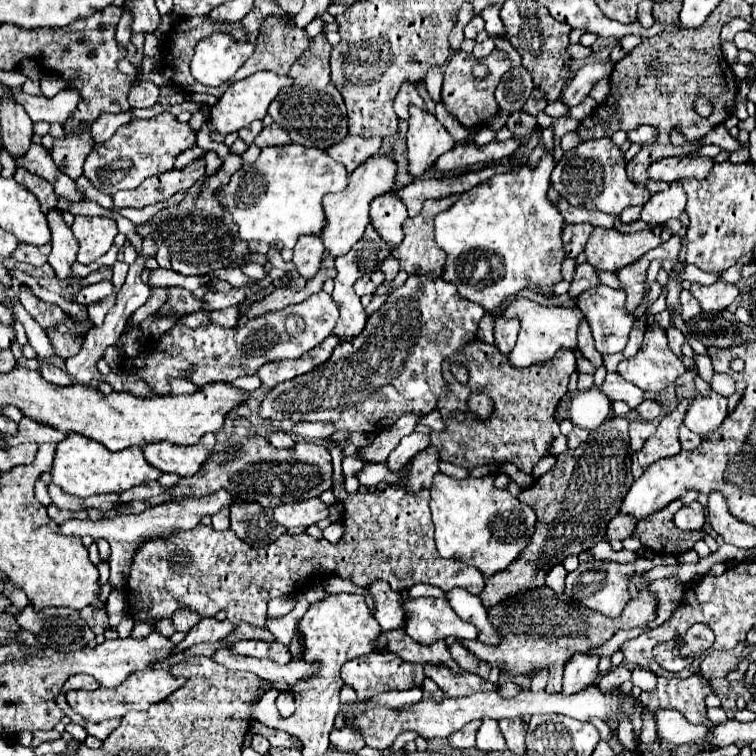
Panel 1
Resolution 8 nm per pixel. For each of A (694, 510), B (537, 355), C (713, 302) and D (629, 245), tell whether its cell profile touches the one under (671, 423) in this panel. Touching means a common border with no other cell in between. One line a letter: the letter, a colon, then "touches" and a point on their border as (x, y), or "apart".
A: apart
B: apart
C: apart
D: apart

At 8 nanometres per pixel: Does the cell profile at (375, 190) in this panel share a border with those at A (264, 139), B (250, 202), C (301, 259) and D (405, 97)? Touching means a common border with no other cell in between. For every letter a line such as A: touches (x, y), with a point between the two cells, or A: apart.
A: apart
B: touches (322, 205)
C: touches (322, 243)
D: apart

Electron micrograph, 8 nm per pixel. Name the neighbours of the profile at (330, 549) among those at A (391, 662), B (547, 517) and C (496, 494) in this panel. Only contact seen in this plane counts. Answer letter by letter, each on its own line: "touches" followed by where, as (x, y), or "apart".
A: apart
B: touches (483, 588)
C: touches (436, 547)

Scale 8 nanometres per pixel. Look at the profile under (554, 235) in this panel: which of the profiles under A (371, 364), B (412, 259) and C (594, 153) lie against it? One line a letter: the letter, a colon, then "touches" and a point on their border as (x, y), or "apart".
A: touches (463, 296)
B: touches (434, 235)
C: touches (551, 174)

